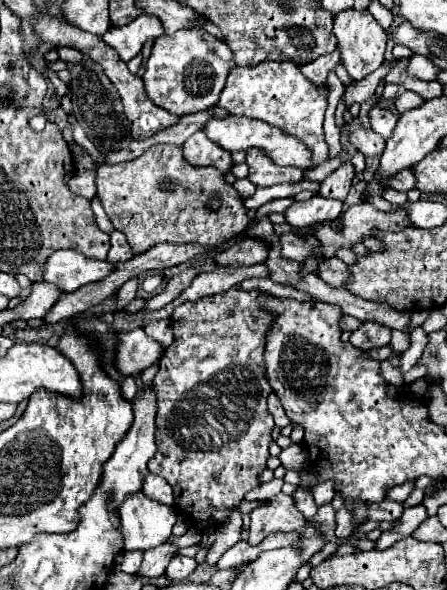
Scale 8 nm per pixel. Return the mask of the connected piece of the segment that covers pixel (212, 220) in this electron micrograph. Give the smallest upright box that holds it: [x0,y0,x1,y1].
[97,144,249,254]

